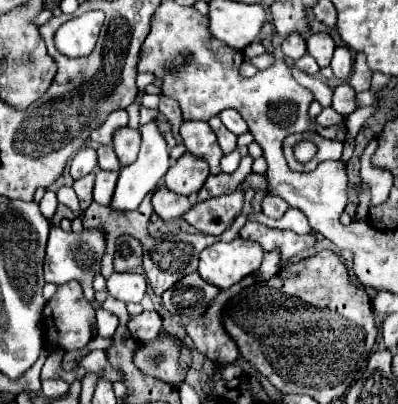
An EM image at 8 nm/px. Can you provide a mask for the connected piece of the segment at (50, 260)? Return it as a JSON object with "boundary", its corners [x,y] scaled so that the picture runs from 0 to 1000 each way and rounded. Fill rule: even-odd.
{"boundary":[[[151,559],[126,564],[126,589],[121,589],[121,614],[116,614],[116,644],[111,644],[111,688],[116,698],[131,703],[166,703],[176,693],[191,693],[221,743],[236,733],[231,713],[231,683],[251,678],[251,644],[266,629],[266,589],[261,569],[241,564],[211,564],[201,579],[191,574],[161,574]]]}

